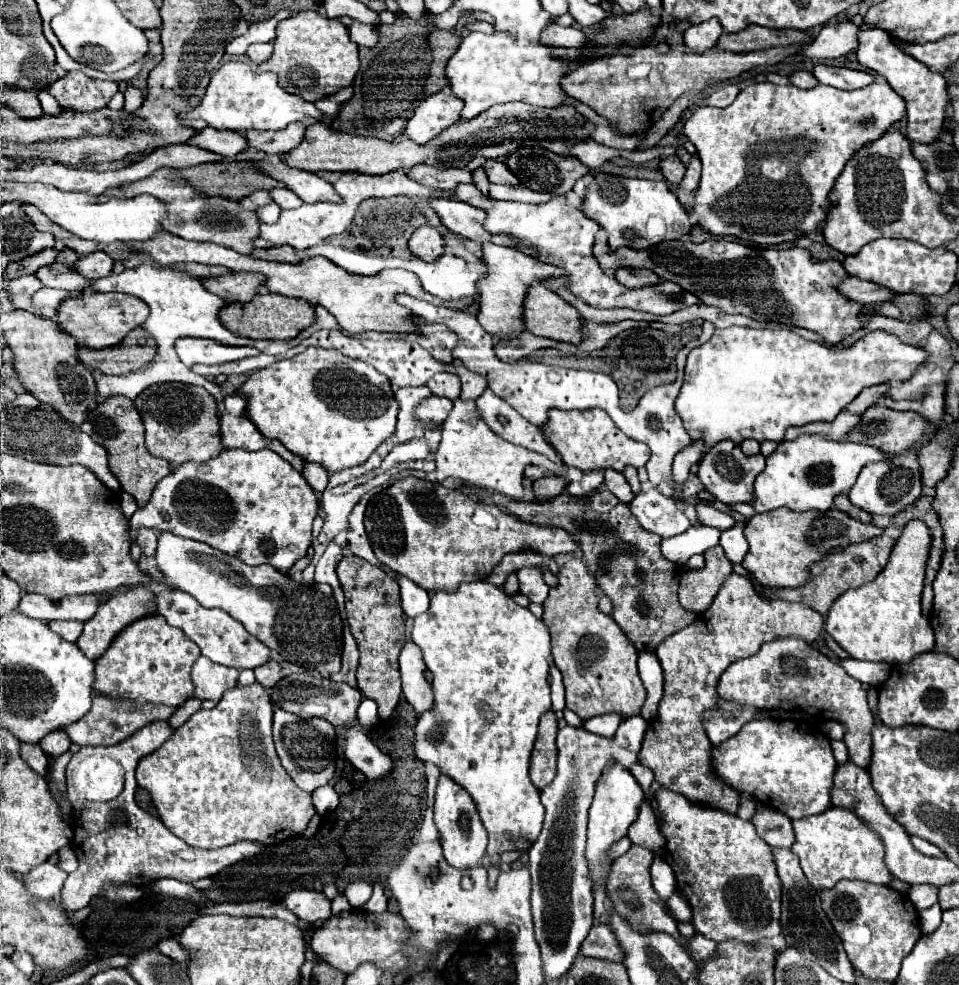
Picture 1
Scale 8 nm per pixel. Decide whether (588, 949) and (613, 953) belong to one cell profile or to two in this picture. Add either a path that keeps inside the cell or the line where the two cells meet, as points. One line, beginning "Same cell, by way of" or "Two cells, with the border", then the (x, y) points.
Same cell, by way of (601, 951)

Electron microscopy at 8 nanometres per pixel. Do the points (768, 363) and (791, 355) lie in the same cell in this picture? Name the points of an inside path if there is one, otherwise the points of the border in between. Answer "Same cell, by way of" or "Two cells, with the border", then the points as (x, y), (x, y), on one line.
Same cell, by way of (779, 360)

